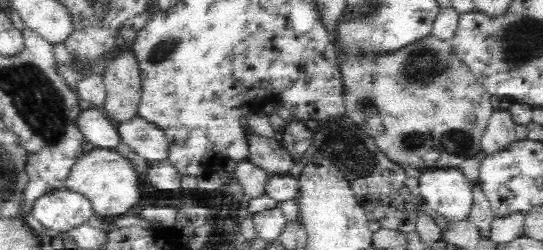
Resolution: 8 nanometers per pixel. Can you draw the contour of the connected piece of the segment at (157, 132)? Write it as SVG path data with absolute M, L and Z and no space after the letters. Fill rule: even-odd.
M137 116L117 123L124 142L149 164L162 162L169 156L169 139L163 129Z

